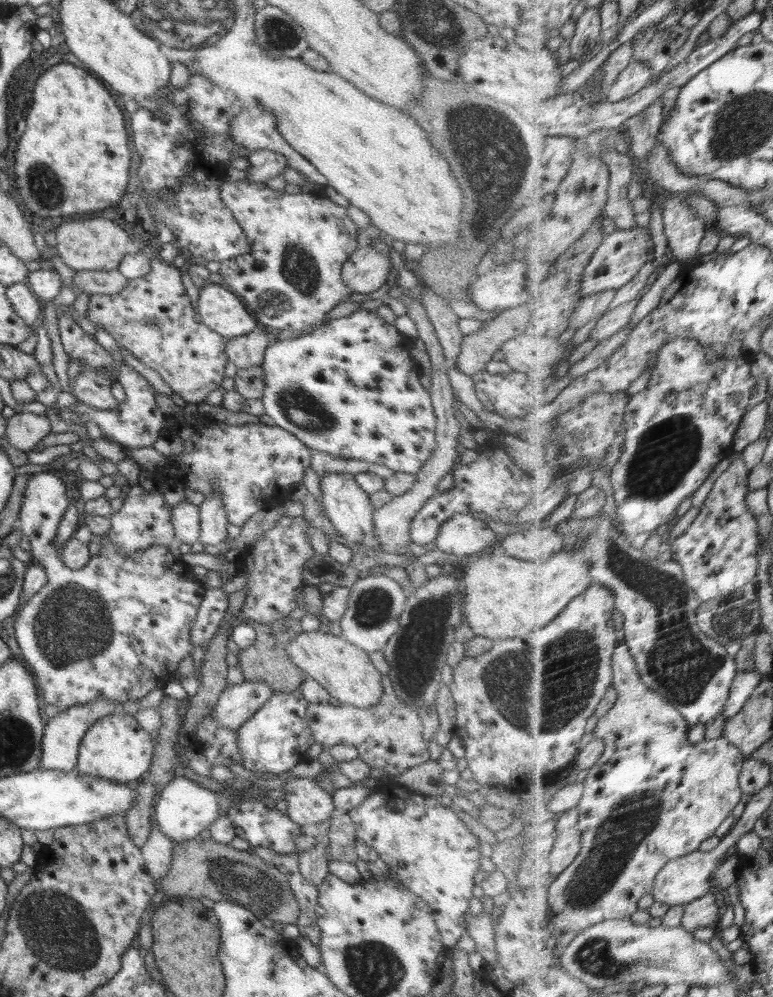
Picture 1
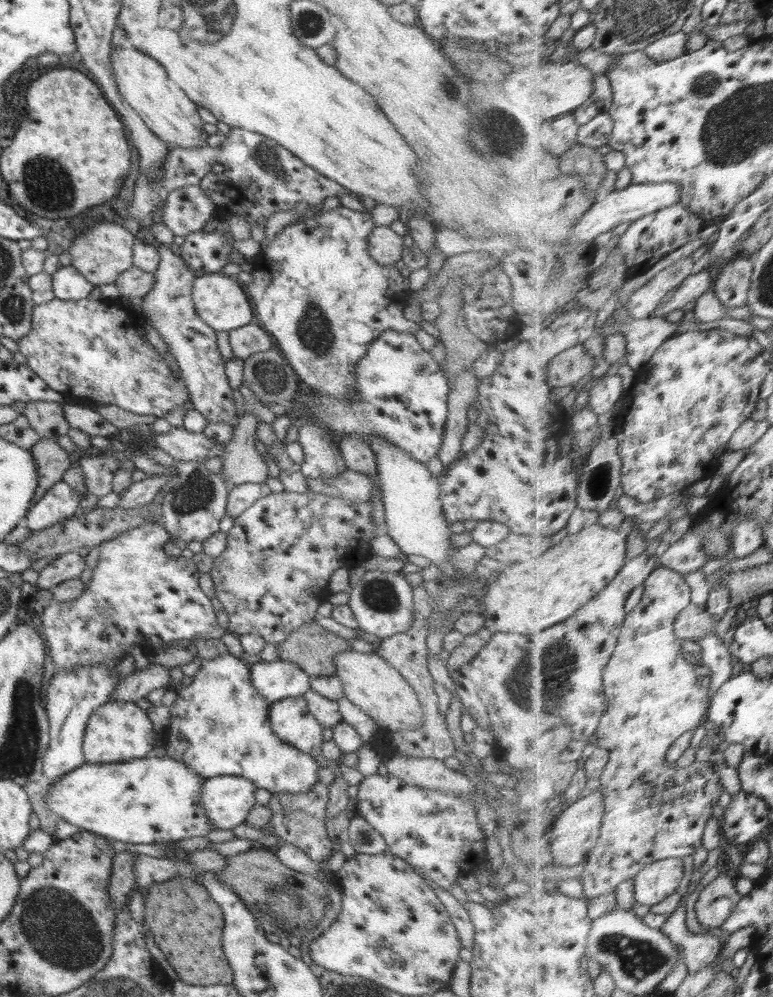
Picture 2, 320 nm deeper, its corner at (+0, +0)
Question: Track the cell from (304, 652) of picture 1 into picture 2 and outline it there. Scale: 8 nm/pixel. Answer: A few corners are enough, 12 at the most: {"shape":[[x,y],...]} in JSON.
{"shape":[[376,653],[334,657],[345,696],[385,730],[419,728],[409,682]]}

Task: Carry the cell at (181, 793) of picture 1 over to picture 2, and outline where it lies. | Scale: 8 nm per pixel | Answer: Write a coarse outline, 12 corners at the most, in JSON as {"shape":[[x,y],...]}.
{"shape":[[239,776],[205,779],[212,830],[242,824],[257,786]]}

